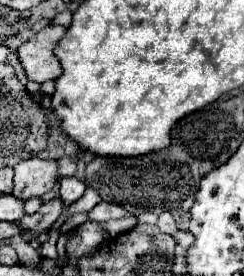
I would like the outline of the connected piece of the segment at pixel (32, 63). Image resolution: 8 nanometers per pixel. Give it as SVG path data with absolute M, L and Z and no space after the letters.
M47 26L17 50L29 80L47 82L61 76L61 62L53 50L57 48L65 32L65 26Z

